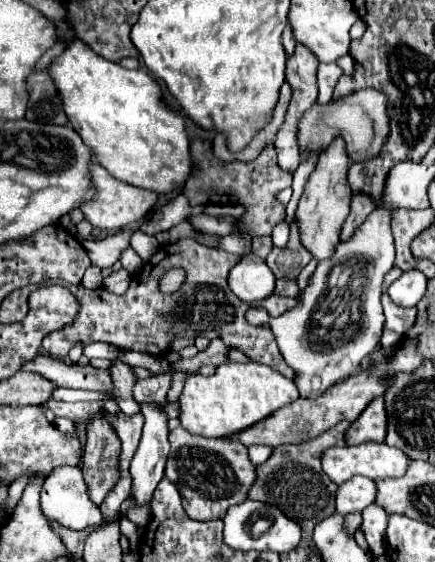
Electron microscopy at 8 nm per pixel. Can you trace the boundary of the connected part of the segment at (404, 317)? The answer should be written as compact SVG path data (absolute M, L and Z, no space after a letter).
M383 294L383 310L385 310L385 328L395 330L397 334L405 334L411 328L411 322L415 322L415 308L399 308L389 294Z

